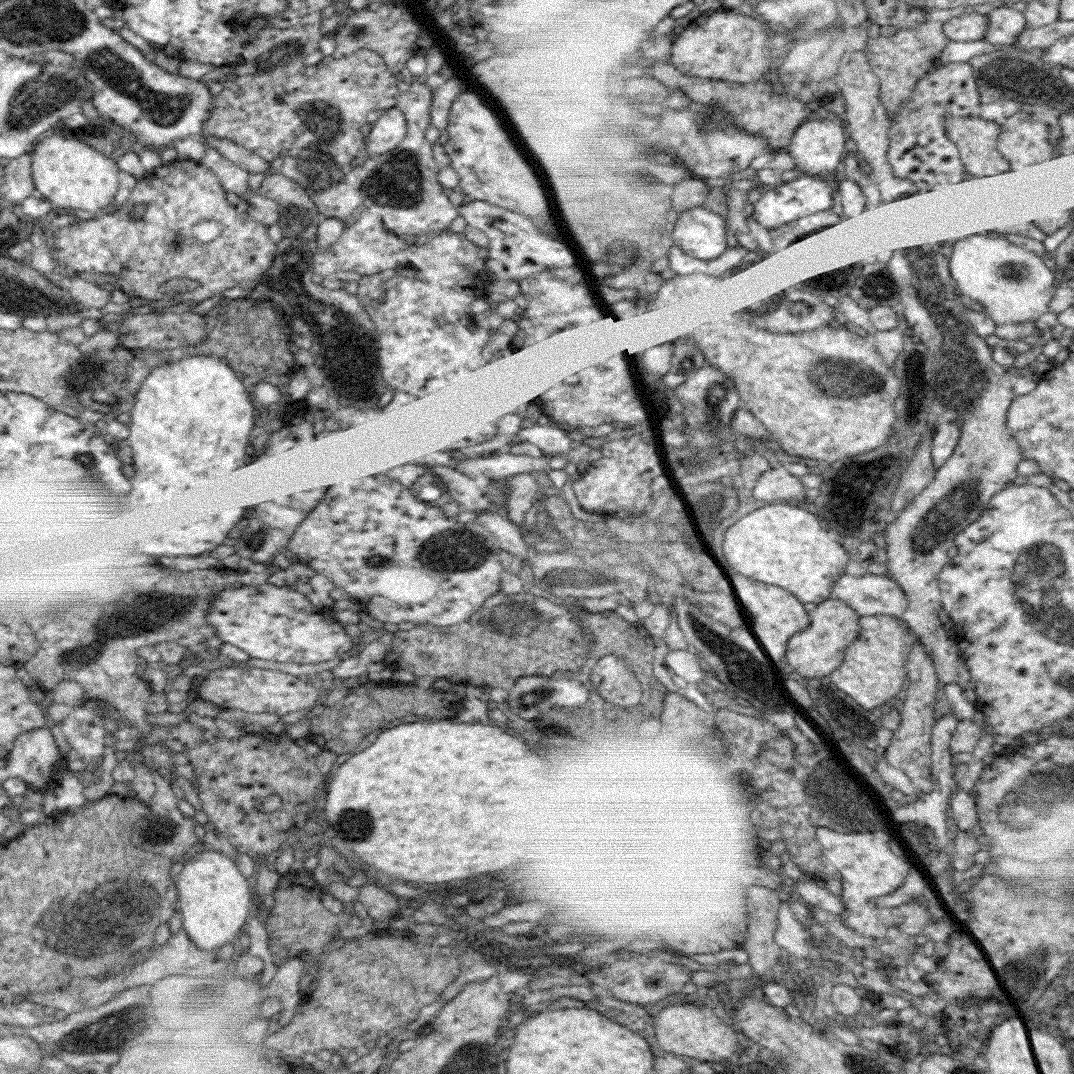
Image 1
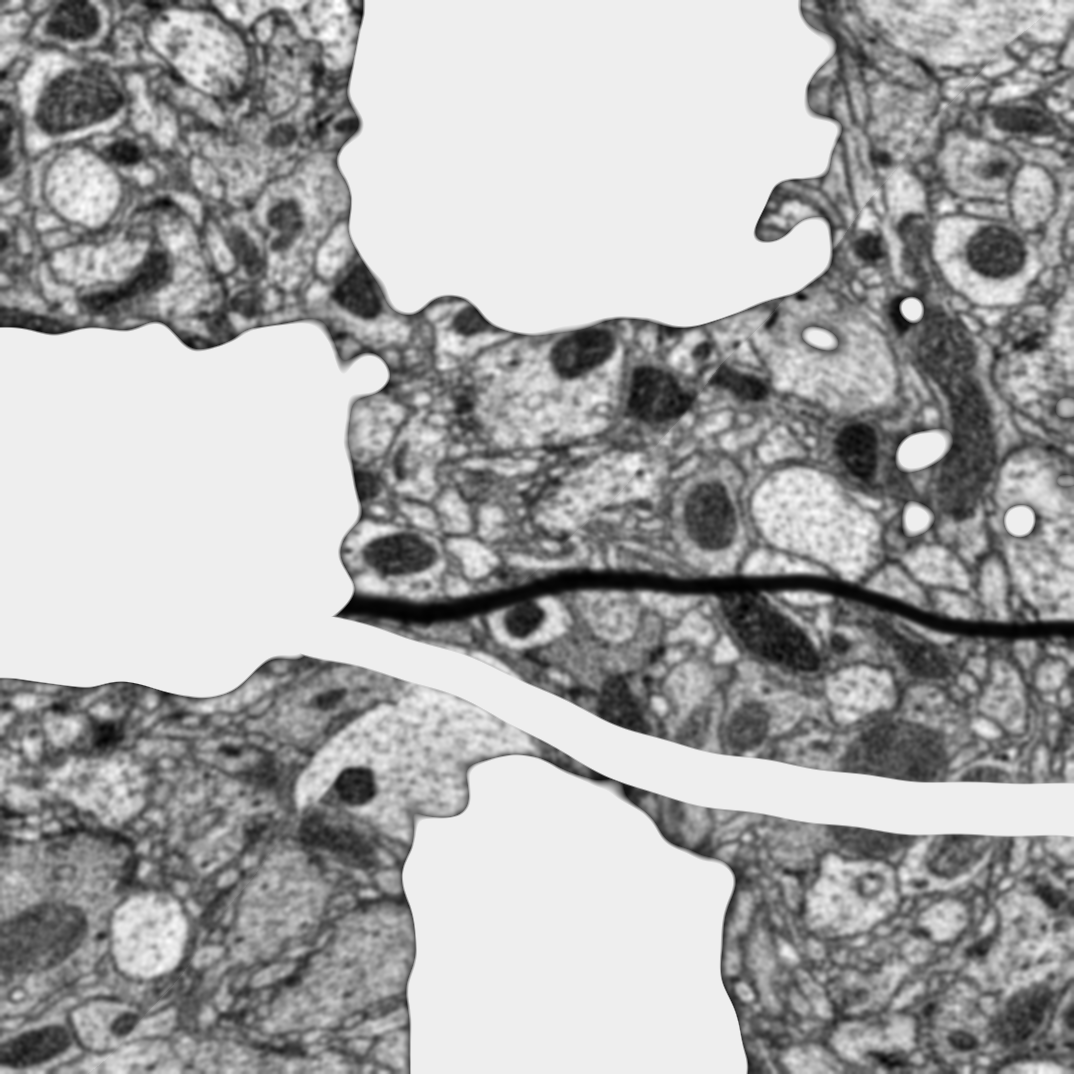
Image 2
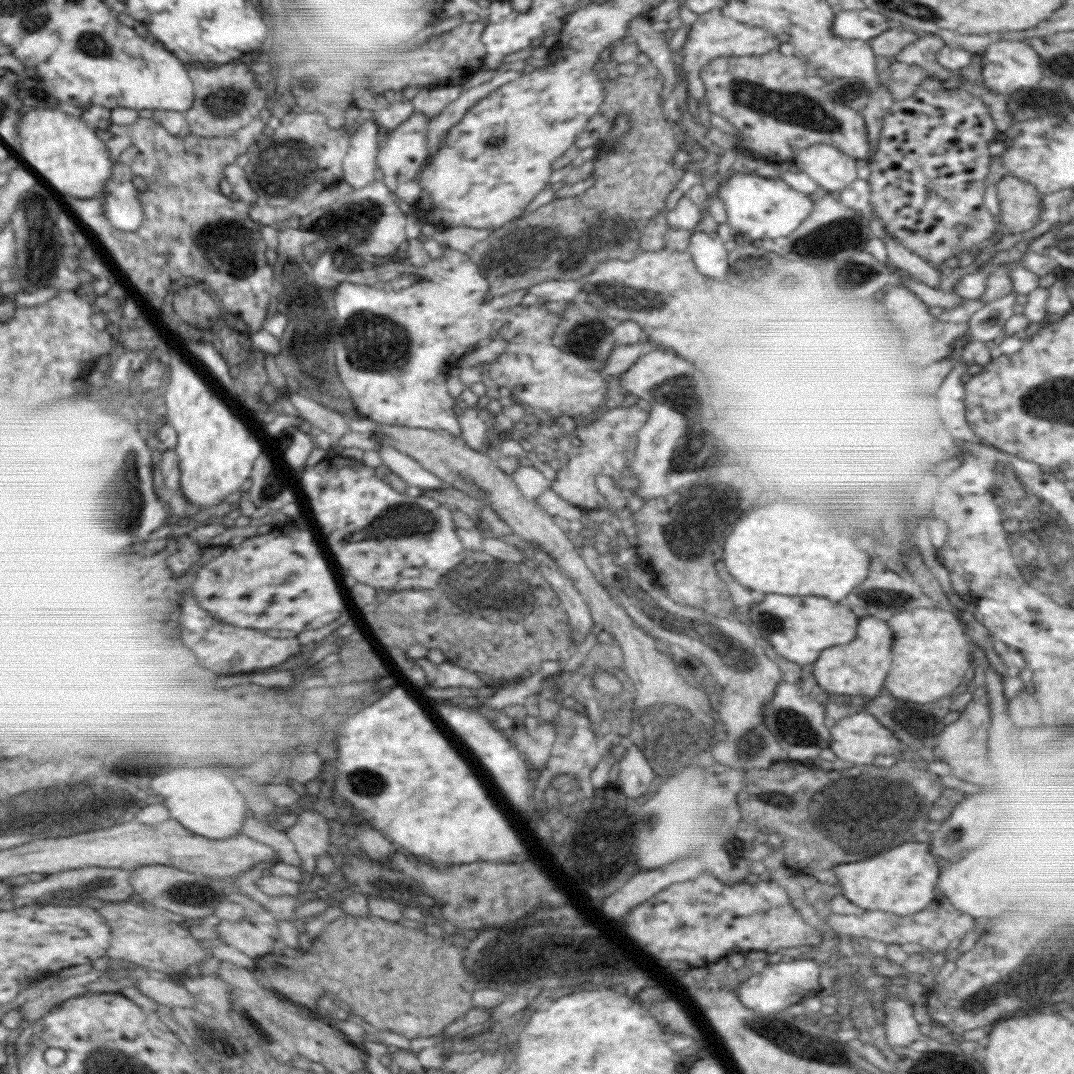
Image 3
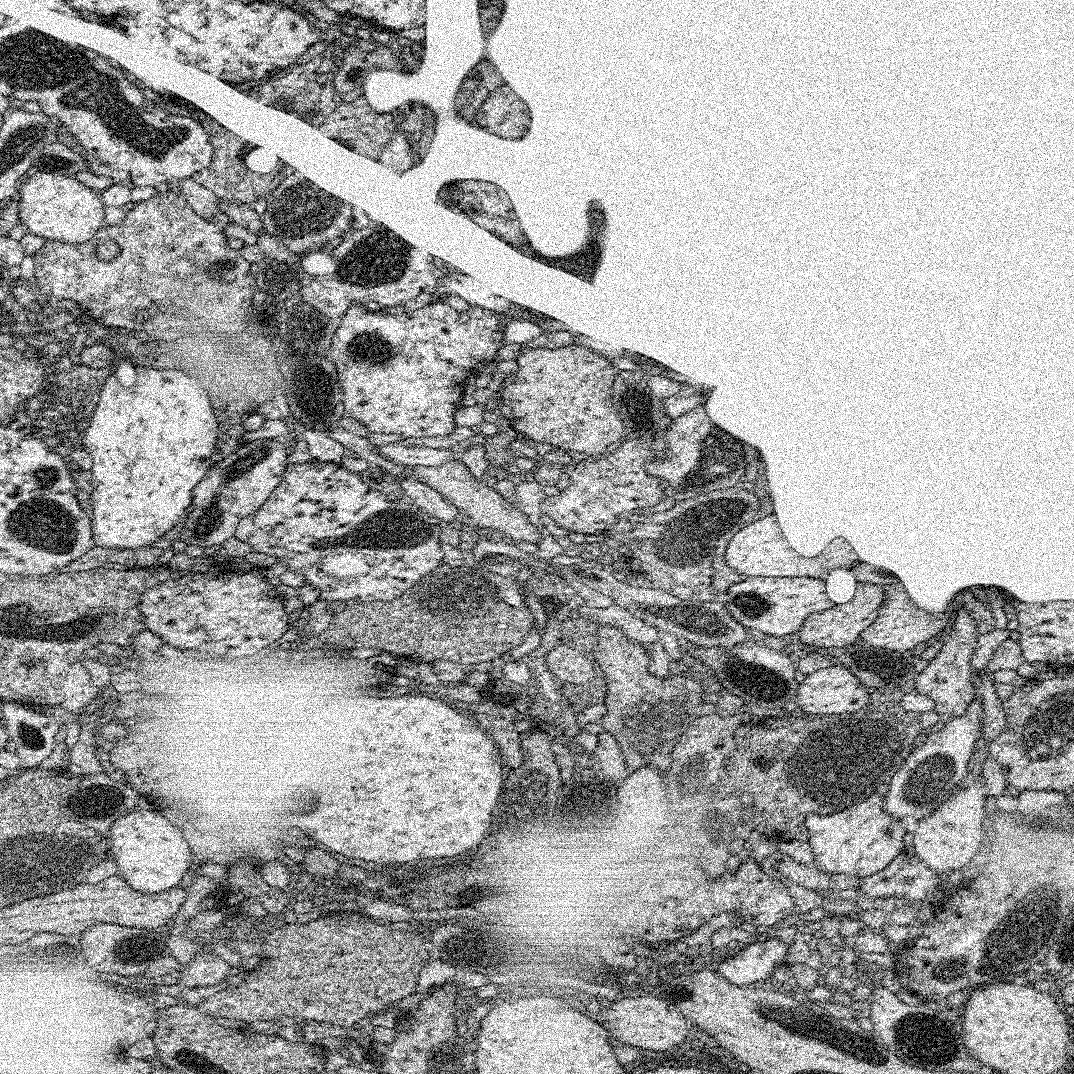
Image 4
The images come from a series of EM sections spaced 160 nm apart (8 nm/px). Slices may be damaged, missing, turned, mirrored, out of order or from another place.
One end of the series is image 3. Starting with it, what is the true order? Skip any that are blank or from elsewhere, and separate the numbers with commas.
3, 4, 1, 2

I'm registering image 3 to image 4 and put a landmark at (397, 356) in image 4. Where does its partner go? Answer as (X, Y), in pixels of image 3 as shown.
(388, 348)

